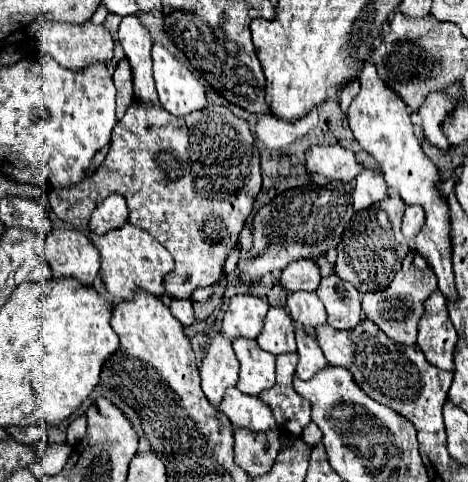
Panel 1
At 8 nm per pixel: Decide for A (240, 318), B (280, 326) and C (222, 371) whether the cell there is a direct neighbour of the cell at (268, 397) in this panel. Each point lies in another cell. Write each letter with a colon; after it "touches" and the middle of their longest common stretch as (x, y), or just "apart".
A: apart
B: touches (285, 354)
C: apart

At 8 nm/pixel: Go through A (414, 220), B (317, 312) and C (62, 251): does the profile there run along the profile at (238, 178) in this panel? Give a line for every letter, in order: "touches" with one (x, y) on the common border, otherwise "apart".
A: apart
B: apart
C: touches (76, 227)

